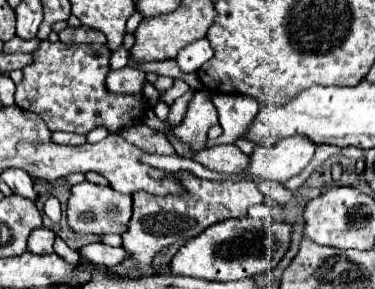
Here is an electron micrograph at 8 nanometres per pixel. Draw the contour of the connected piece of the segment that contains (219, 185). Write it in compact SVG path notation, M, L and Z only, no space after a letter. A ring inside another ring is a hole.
M183 172L181 184L187 186L187 196L153 196L147 192L133 194L133 216L129 228L121 234L121 246L129 256L119 266L123 266L125 270L147 270L153 256L161 248L181 238L195 238L217 222L245 218L249 206L261 204L265 200L255 182L215 182L197 178L191 172Z

